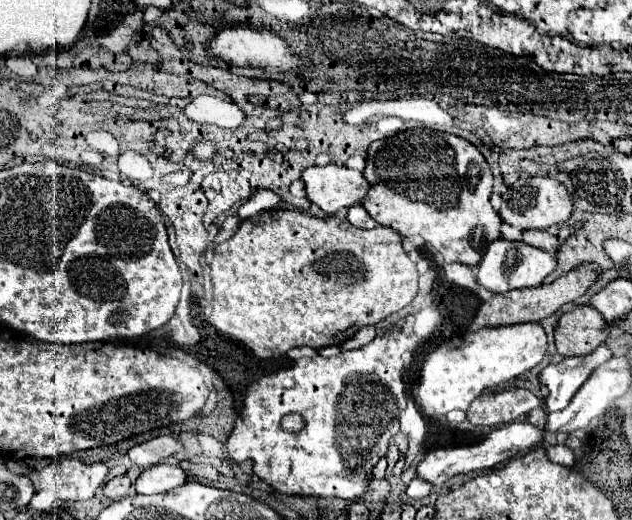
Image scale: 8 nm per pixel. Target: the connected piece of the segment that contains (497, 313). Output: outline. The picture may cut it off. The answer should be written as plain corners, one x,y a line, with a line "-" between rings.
582,265
562,277
558,277
556,281
552,281
550,285
540,285
540,287
532,287
532,289
514,289
502,295
494,295
492,299
488,299
478,315
474,317
474,321
468,325
468,331
478,331
478,327
500,327
500,325
514,325
514,323
526,323
526,321
542,321
546,317
550,317
552,313
556,313
560,307
572,303
576,297
584,295
586,289
596,281
598,271
594,269
594,265

